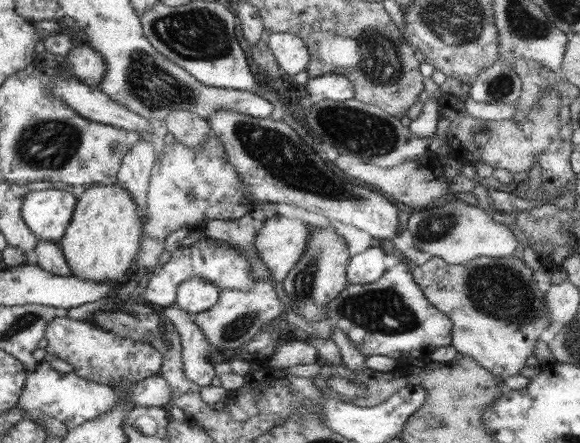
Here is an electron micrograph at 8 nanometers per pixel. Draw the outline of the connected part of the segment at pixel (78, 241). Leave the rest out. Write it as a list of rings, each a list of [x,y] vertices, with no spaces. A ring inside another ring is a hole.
[[[117,183],[86,189],[79,198],[72,223],[60,241],[72,275],[92,281],[120,281],[138,258],[144,227],[138,203],[126,187]]]

